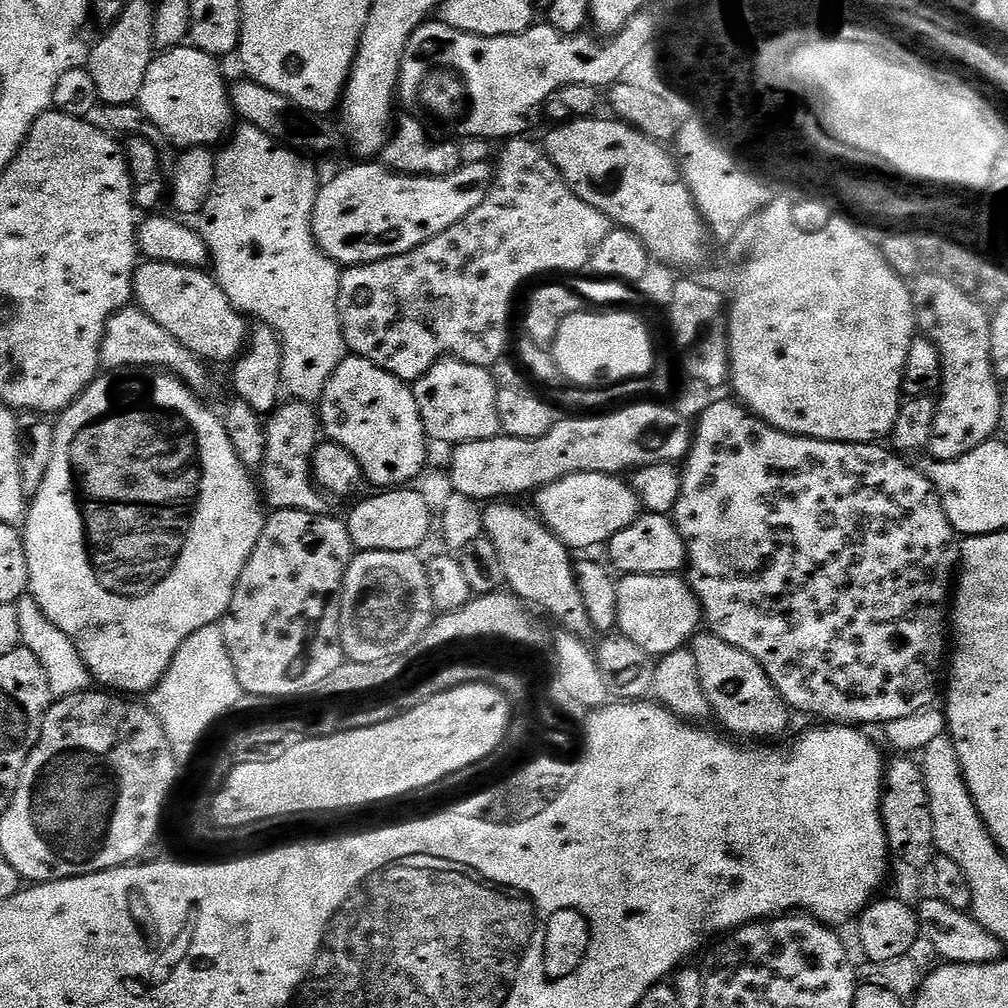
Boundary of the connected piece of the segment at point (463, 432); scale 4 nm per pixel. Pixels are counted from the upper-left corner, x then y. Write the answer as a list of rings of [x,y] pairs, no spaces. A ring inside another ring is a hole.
[[[445,358],[415,381],[412,393],[418,402],[422,426],[429,441],[455,446],[501,435],[496,401],[498,384],[492,381],[492,374],[487,368]]]

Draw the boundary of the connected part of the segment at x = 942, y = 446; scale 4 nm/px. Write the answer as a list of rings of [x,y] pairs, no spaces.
[[[943,274],[917,275],[911,289],[916,327],[940,352],[940,386],[934,434],[926,452],[932,455],[933,461],[962,458],[993,439],[1000,426],[1002,384],[990,354],[992,322],[984,304],[975,295],[964,293]]]

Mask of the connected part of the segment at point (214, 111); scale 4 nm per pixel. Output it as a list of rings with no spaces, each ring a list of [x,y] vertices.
[[[181,46],[161,51],[146,70],[146,82],[142,82],[138,107],[144,111],[144,117],[168,139],[173,149],[212,148],[229,135],[233,127],[232,120],[234,121],[230,84],[229,81],[224,81],[224,76],[216,64],[219,64],[217,57],[207,56],[191,46]]]

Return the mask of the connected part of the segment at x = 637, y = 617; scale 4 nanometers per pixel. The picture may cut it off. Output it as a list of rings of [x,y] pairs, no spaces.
[[[676,574],[666,576],[625,576],[616,580],[618,608],[616,628],[619,635],[630,638],[647,656],[659,658],[685,647],[702,624],[696,595],[687,579]]]

